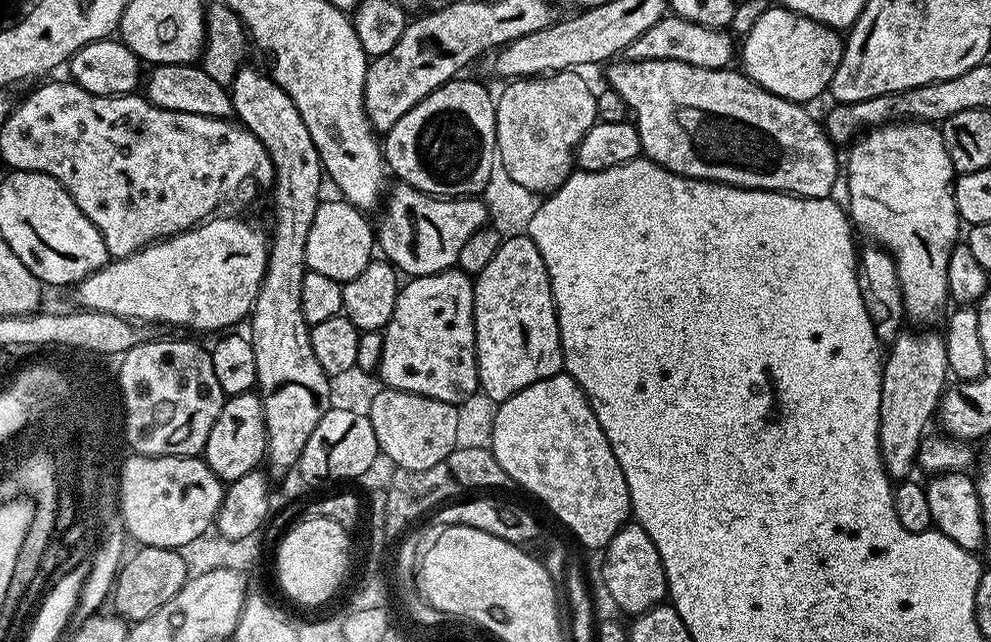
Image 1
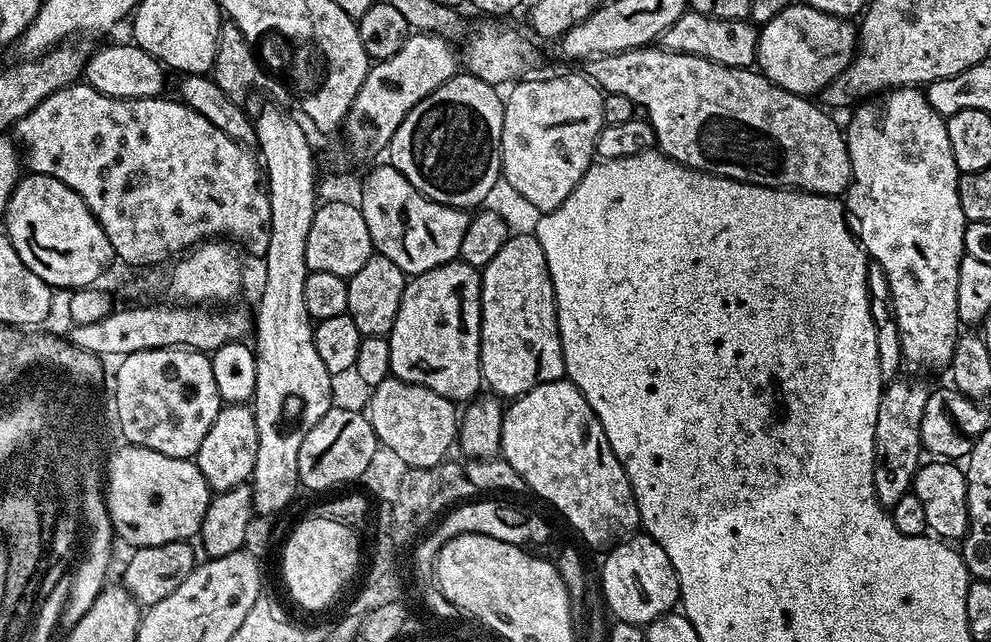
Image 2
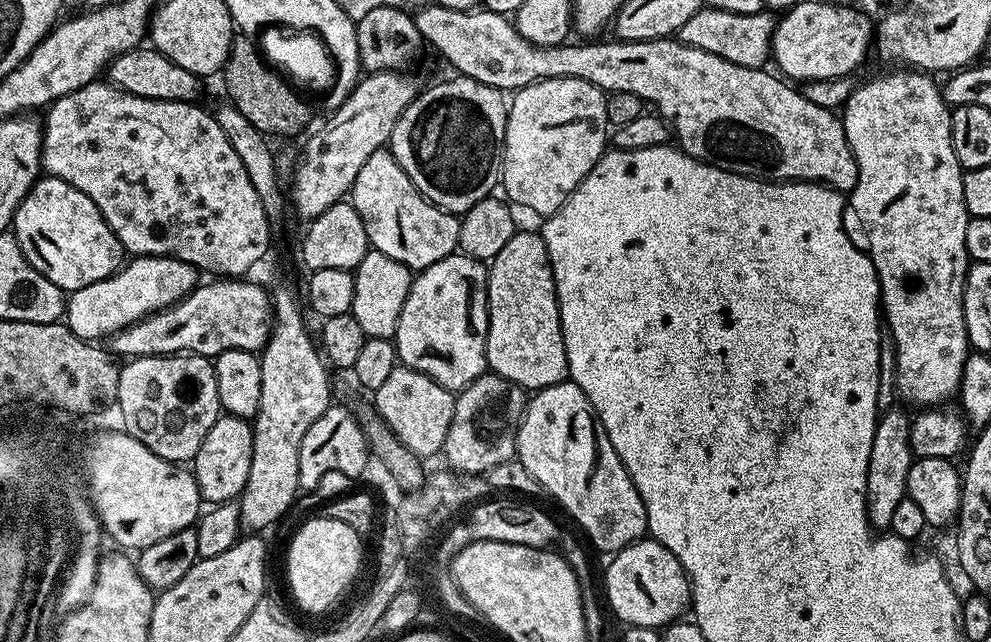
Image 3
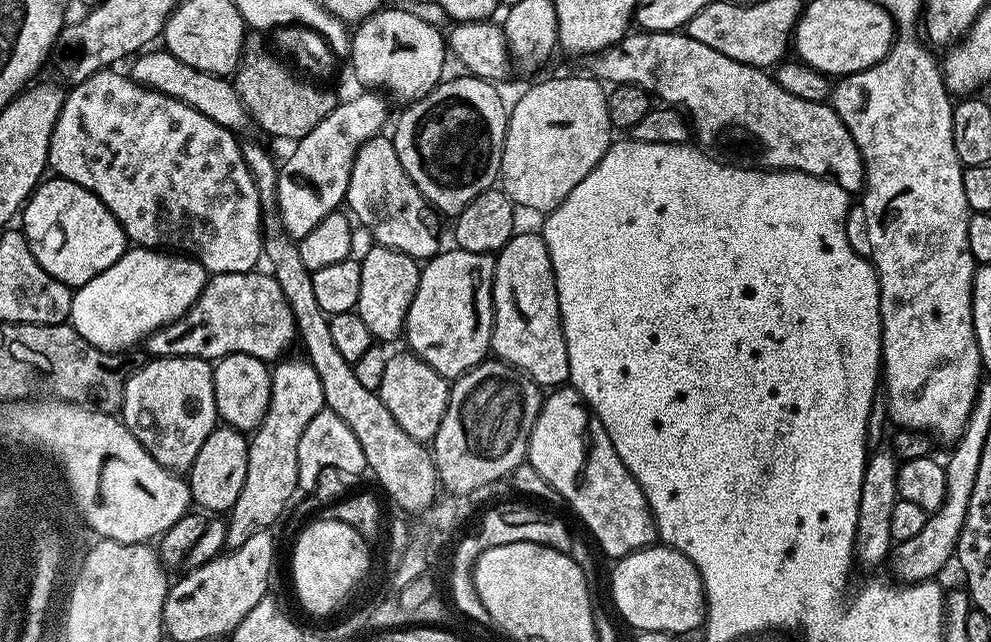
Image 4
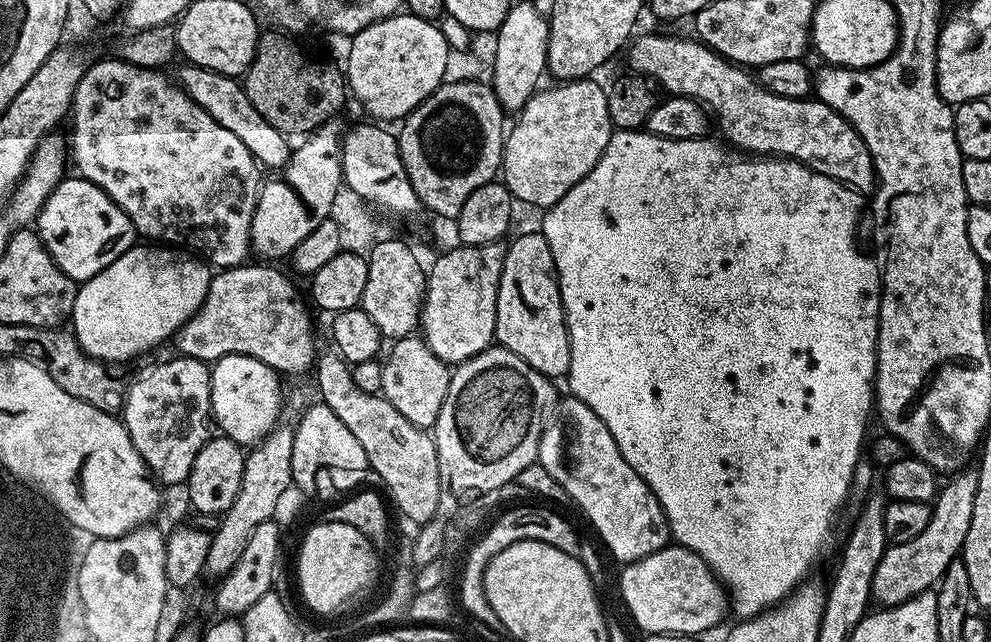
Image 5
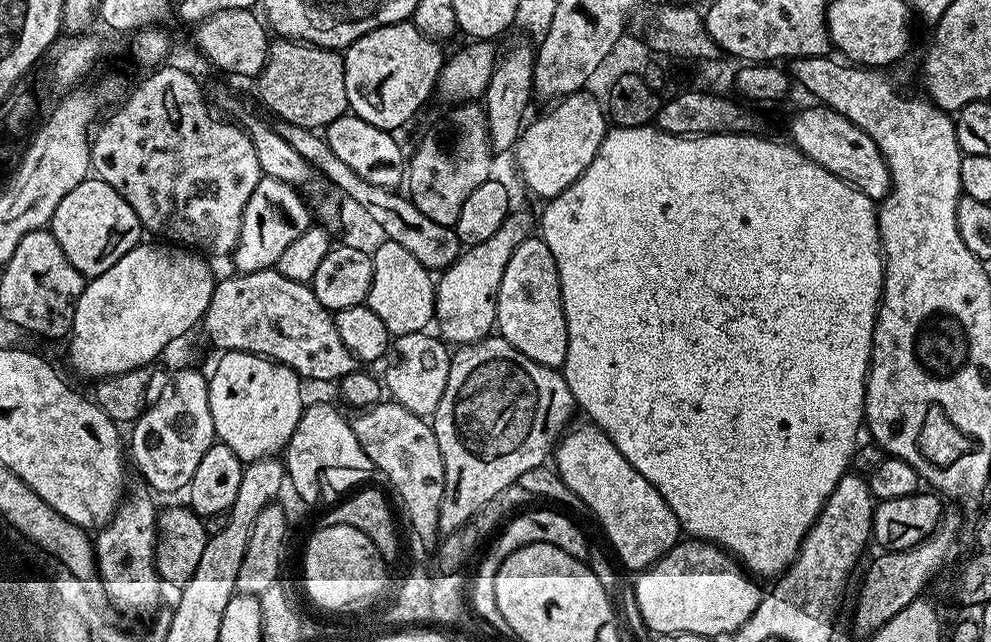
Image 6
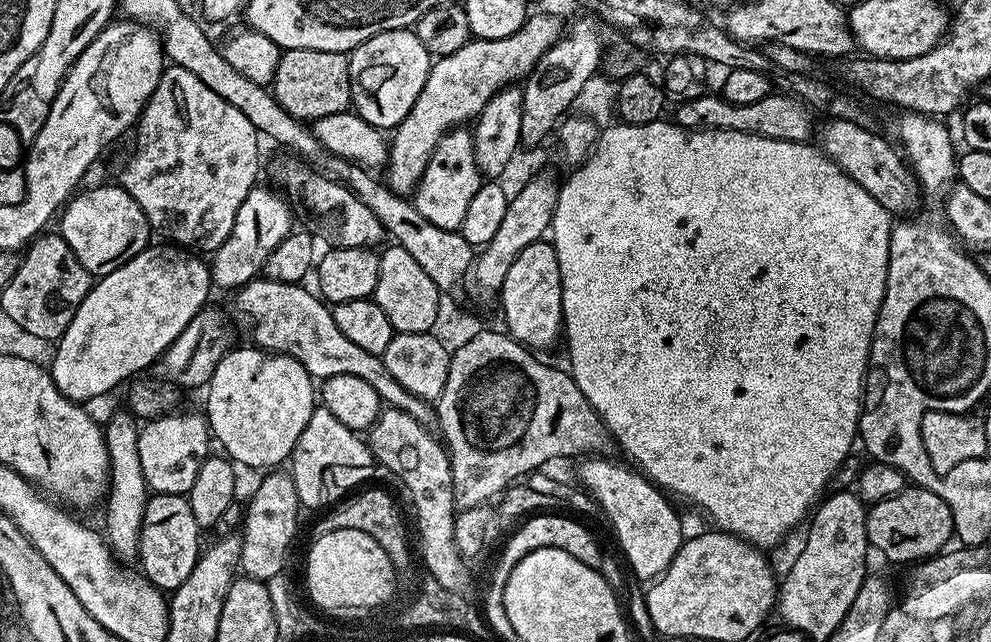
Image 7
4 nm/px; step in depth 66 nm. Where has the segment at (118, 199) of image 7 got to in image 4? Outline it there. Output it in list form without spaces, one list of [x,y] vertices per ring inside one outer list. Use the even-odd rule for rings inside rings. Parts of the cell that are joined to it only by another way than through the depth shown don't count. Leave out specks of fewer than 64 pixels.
[[[48,178],[37,184],[22,209],[22,220],[23,216],[22,231],[36,261],[73,290],[114,266],[130,244],[112,211],[90,190],[69,180]]]

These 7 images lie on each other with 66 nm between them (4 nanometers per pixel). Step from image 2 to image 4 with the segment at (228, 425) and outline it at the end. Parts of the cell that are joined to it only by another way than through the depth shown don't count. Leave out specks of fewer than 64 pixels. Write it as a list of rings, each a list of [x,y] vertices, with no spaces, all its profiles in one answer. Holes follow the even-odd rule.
[[[217,426],[210,438],[202,442],[198,458],[194,458],[191,468],[186,472],[192,503],[197,509],[208,514],[231,512],[234,502],[238,502],[238,494],[242,494],[242,482],[246,482],[248,442],[249,437],[245,433],[227,426]]]

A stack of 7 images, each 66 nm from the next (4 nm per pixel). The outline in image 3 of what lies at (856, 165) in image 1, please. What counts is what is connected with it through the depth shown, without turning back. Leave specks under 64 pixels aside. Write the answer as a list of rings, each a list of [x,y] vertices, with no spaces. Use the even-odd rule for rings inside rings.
[[[892,70],[884,72],[864,85],[853,87],[842,109],[842,119],[846,138],[850,142],[850,150],[858,166],[858,182],[850,193],[850,212],[860,219],[864,232],[868,235],[867,255],[872,257],[872,264],[876,268],[876,277],[880,280],[880,298],[882,301],[882,316],[886,321],[886,328],[896,343],[896,388],[900,396],[908,404],[918,405],[921,409],[931,409],[933,406],[943,405],[957,395],[963,367],[970,353],[966,322],[964,321],[964,283],[968,273],[969,258],[966,250],[966,226],[970,219],[966,210],[966,198],[962,198],[962,178],[964,172],[958,158],[954,154],[952,145],[952,108],[944,101],[944,94],[939,83],[935,84],[933,77],[927,72],[919,70]]]

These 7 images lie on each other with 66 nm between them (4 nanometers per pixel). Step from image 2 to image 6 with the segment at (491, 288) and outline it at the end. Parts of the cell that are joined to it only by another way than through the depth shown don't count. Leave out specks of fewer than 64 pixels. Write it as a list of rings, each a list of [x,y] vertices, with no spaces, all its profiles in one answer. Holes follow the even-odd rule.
[[[533,234],[510,254],[496,299],[496,328],[514,350],[547,368],[563,369],[568,349],[568,327],[560,289],[558,266],[550,246]]]

